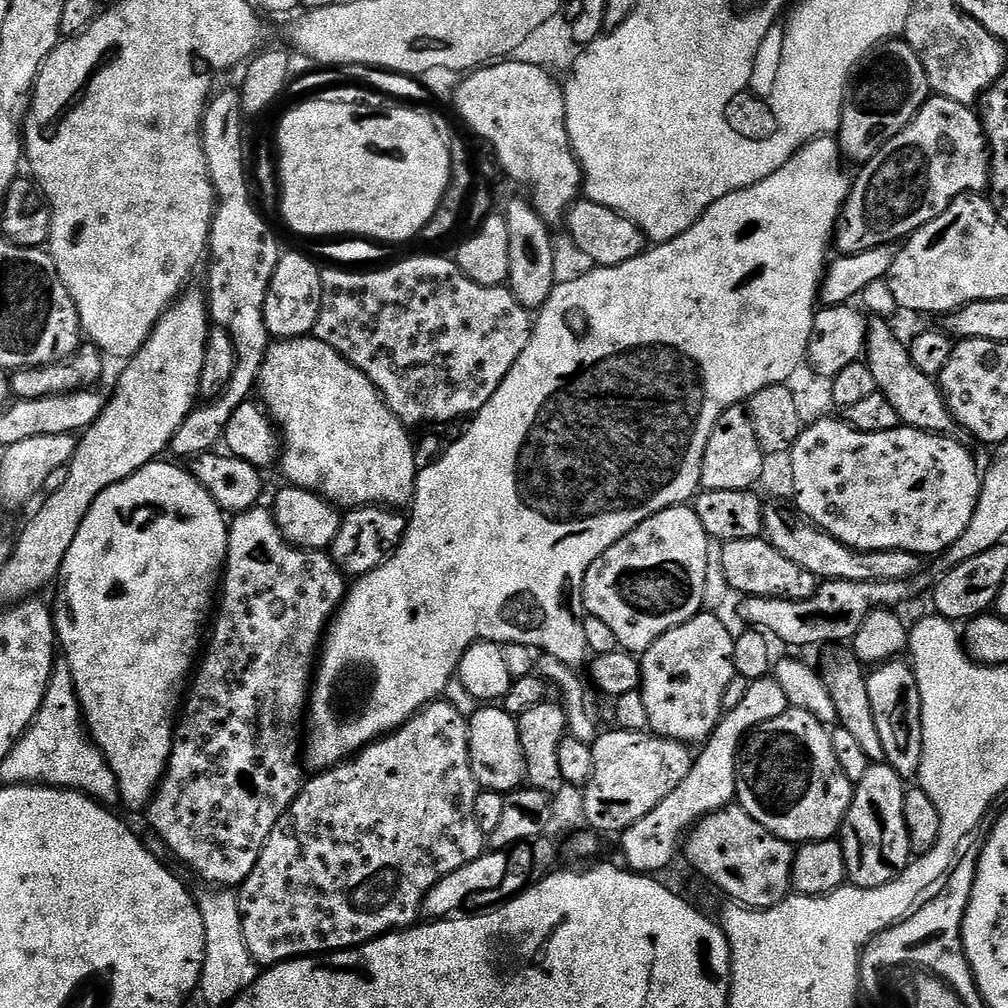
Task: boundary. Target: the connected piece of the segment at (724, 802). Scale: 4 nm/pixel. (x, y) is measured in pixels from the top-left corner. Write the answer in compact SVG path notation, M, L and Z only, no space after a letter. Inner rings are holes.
M771 675L751 681L746 698L742 698L742 702L738 702L732 712L721 715L716 729L695 753L690 774L686 774L676 789L670 790L670 794L666 794L666 798L662 798L662 802L658 802L658 806L646 814L646 818L638 818L634 826L619 833L620 848L624 851L623 863L637 874L655 874L663 868L673 867L675 860L672 859L678 856L696 823L729 807L736 800L736 766L746 737L752 729L770 722L770 718L778 718L778 714L788 711L789 707L786 693Z

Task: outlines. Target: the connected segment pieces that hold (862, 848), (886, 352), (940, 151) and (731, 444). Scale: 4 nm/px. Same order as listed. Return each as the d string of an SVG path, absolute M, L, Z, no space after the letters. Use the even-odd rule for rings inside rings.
M883 762L869 766L862 782L854 786L852 805L838 833L838 839L844 847L847 879L857 888L886 886L886 882L903 874L913 859L906 830L905 791L905 781L900 779L890 765Z
M884 318L869 319L866 324L864 356L870 374L874 374L876 391L884 395L886 402L890 402L894 410L898 410L901 425L917 428L923 432L955 433L958 425L944 404L944 395L940 392L939 383L933 377L922 374L918 366L914 366L907 343L903 339L900 341L896 337L895 330L888 324L891 323Z
M932 94L906 126L906 130L890 138L890 142L886 142L886 146L882 146L882 150L878 150L878 154L874 154L874 158L866 161L857 172L860 173L854 176L844 209L836 221L834 248L842 256L862 254L862 250L903 242L943 214L958 197L987 193L990 188L988 140L980 125L979 115L969 105Z
M747 407L727 408L714 426L710 442L706 442L700 471L700 488L703 491L755 489L760 483L764 457L764 451L758 446L758 438L754 438L754 426L748 417Z

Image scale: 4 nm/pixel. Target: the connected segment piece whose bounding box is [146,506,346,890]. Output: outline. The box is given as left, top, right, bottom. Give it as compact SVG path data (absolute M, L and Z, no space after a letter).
M257 506L249 512L241 512L229 523L228 559L224 562L222 587L218 592L218 607L214 612L216 625L212 628L212 641L209 644L207 641L206 651L195 669L190 691L183 701L178 723L172 733L172 753L168 759L168 768L164 771L160 785L156 787L156 793L153 794L152 801L146 809L151 831L163 842L169 853L173 852L198 879L208 883L205 885L215 886L220 890L232 890L243 884L250 870L254 870L262 854L262 846L266 846L266 838L270 838L270 830L274 830L274 822L278 822L278 818L282 818L282 814L286 814L288 807L296 801L296 795L302 787L302 748L298 743L298 732L296 736L296 714L299 710L301 713L310 694L318 645L336 609L344 603L345 595L346 577L336 567L331 555L327 551L307 552L304 548L295 548L293 544L287 544L267 507Z

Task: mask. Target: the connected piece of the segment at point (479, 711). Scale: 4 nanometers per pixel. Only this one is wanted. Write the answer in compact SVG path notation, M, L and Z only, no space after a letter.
M480 706L468 717L468 753L470 770L474 770L476 783L485 793L515 792L525 783L526 760L522 758L522 742L518 739L517 717L502 706Z

